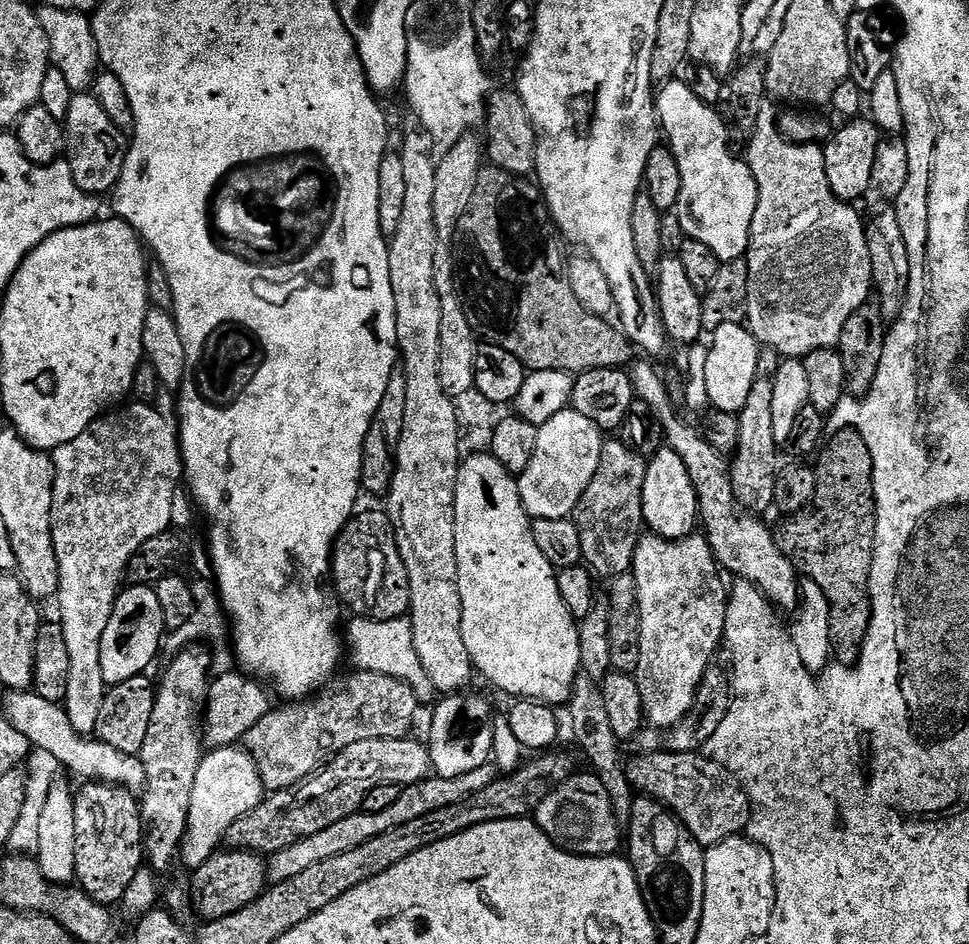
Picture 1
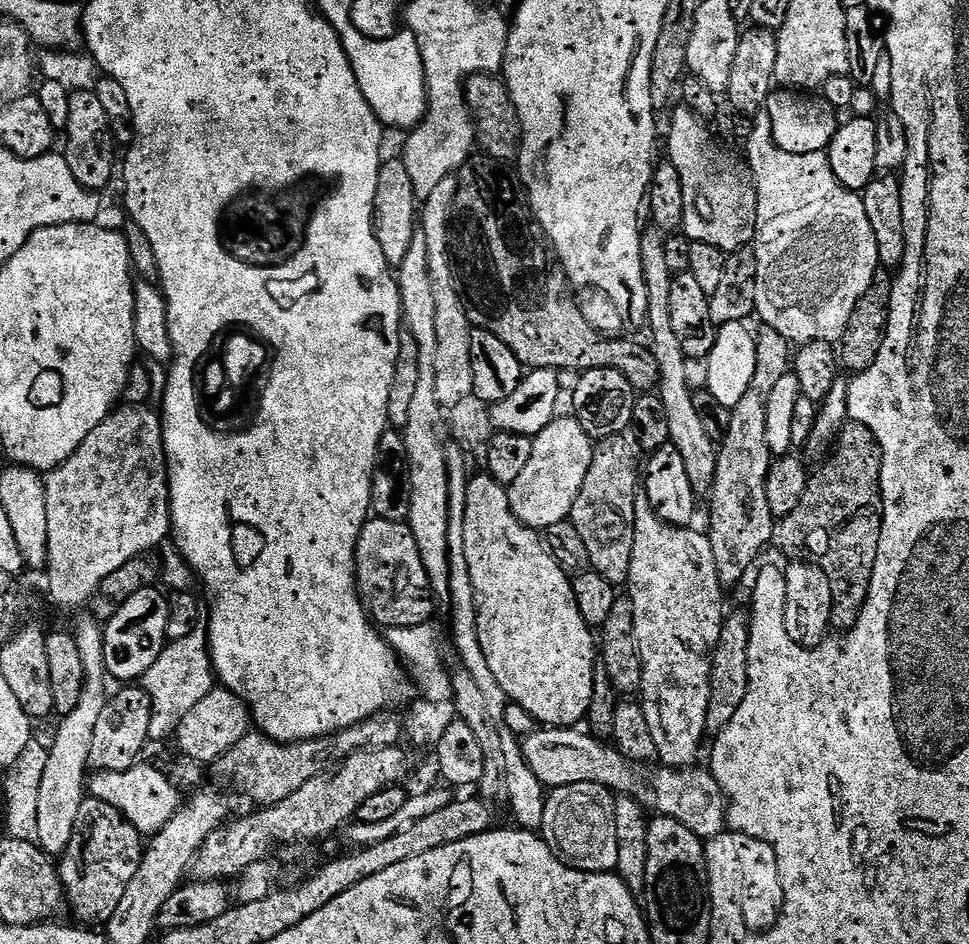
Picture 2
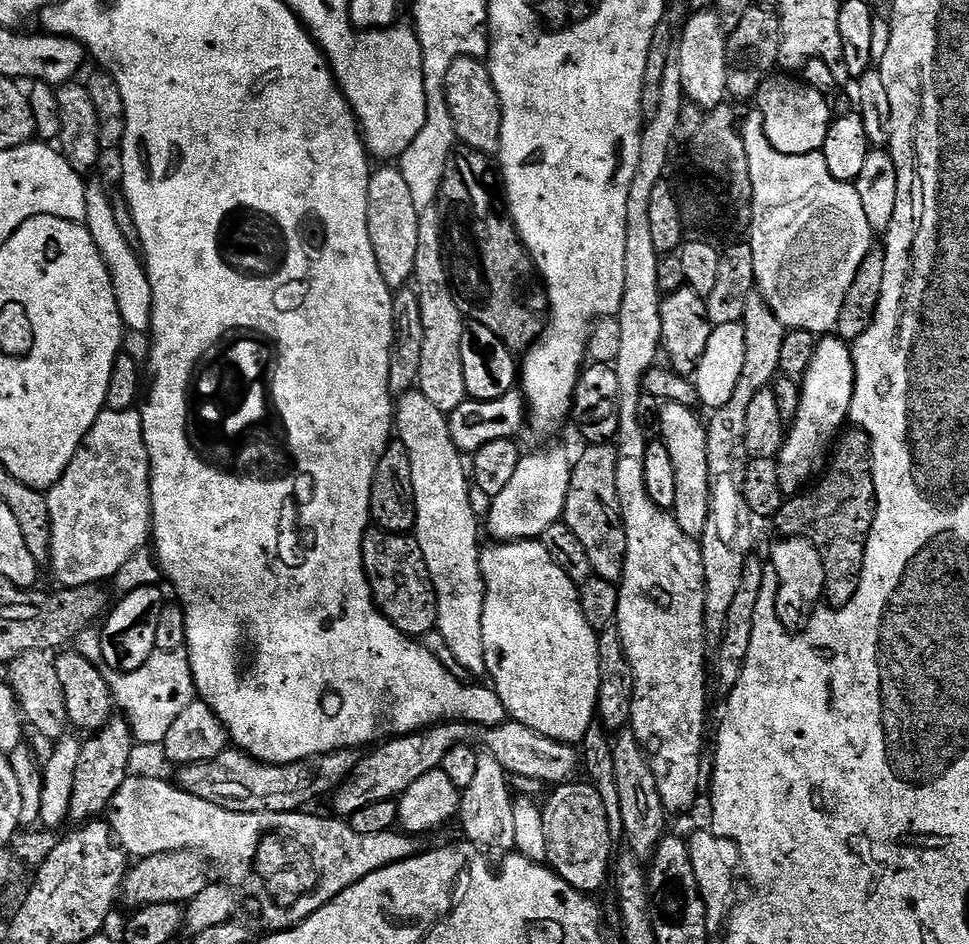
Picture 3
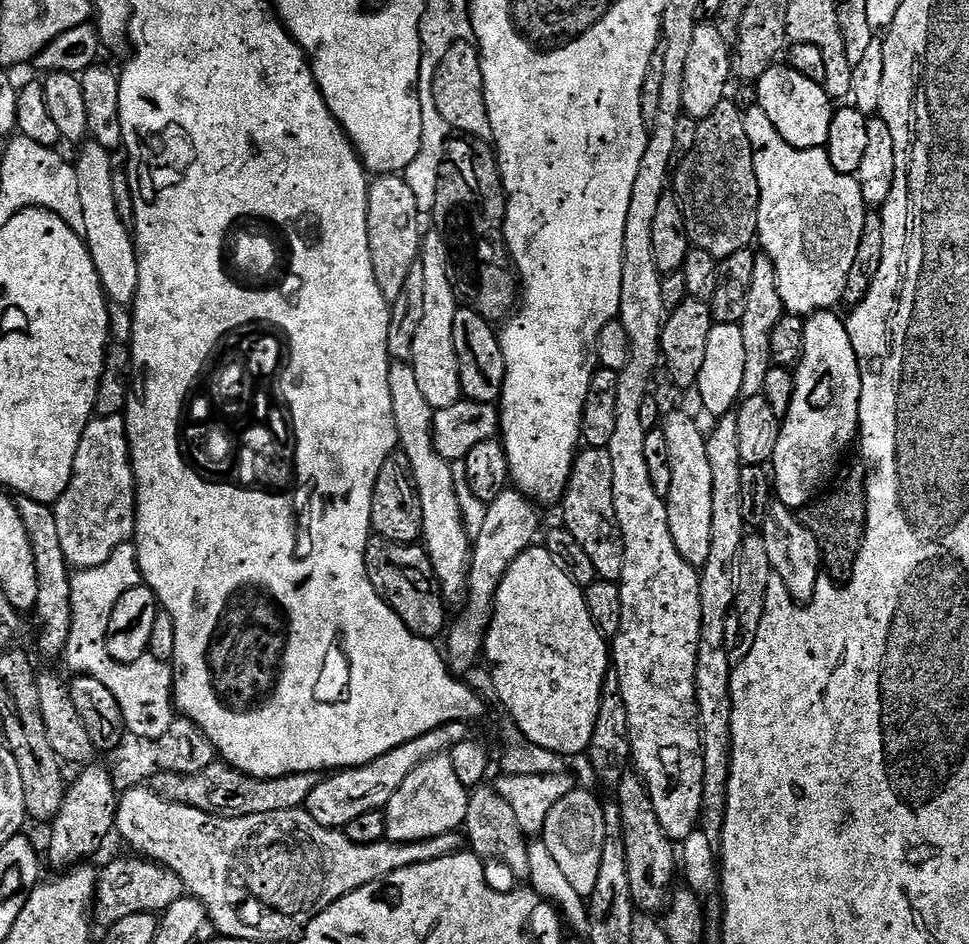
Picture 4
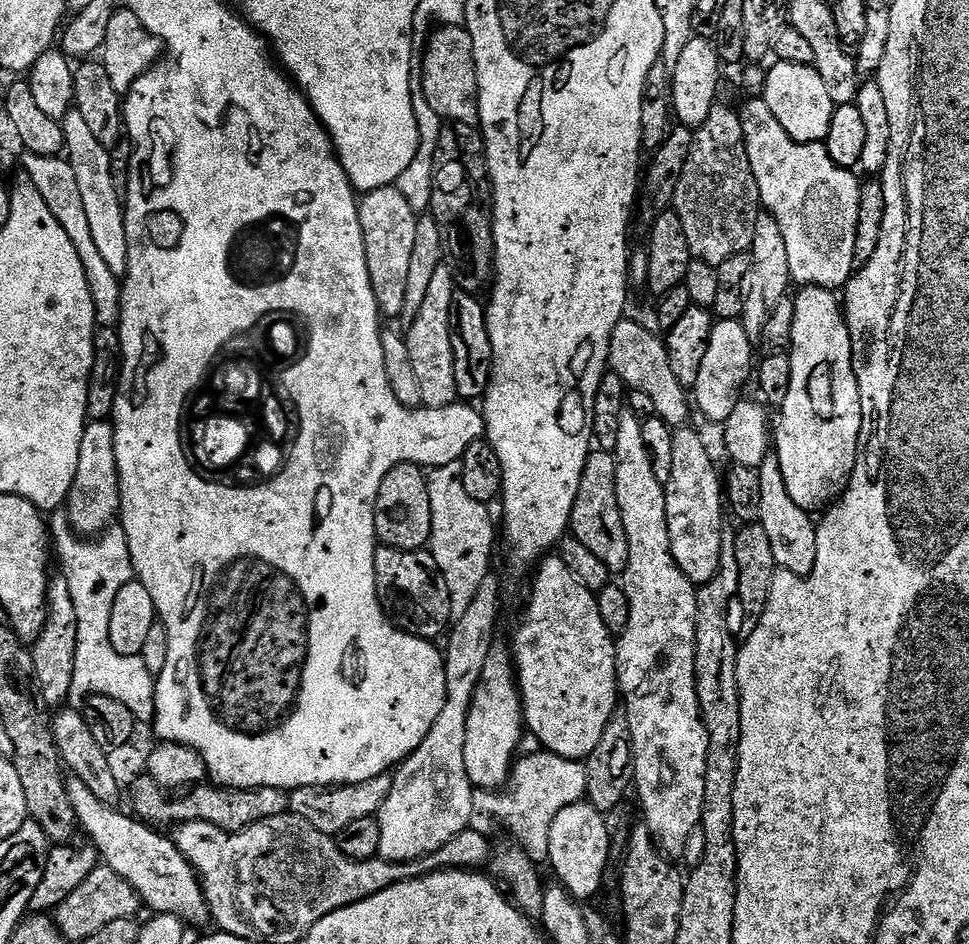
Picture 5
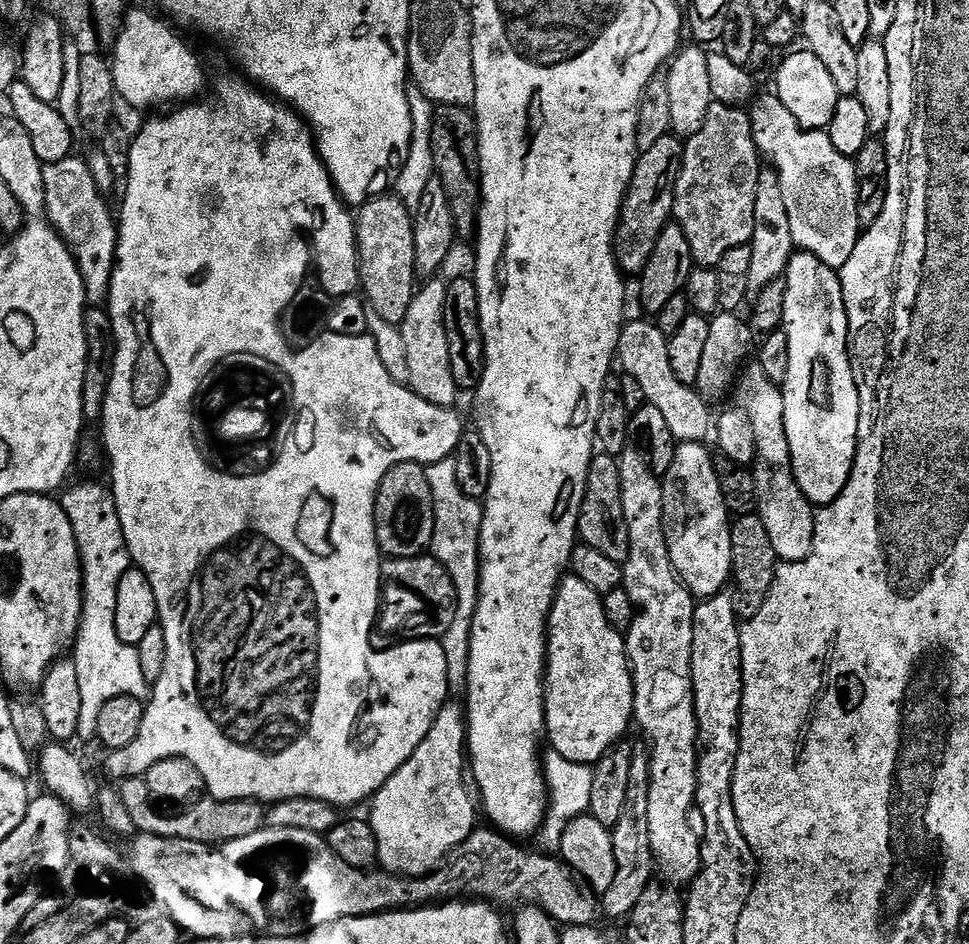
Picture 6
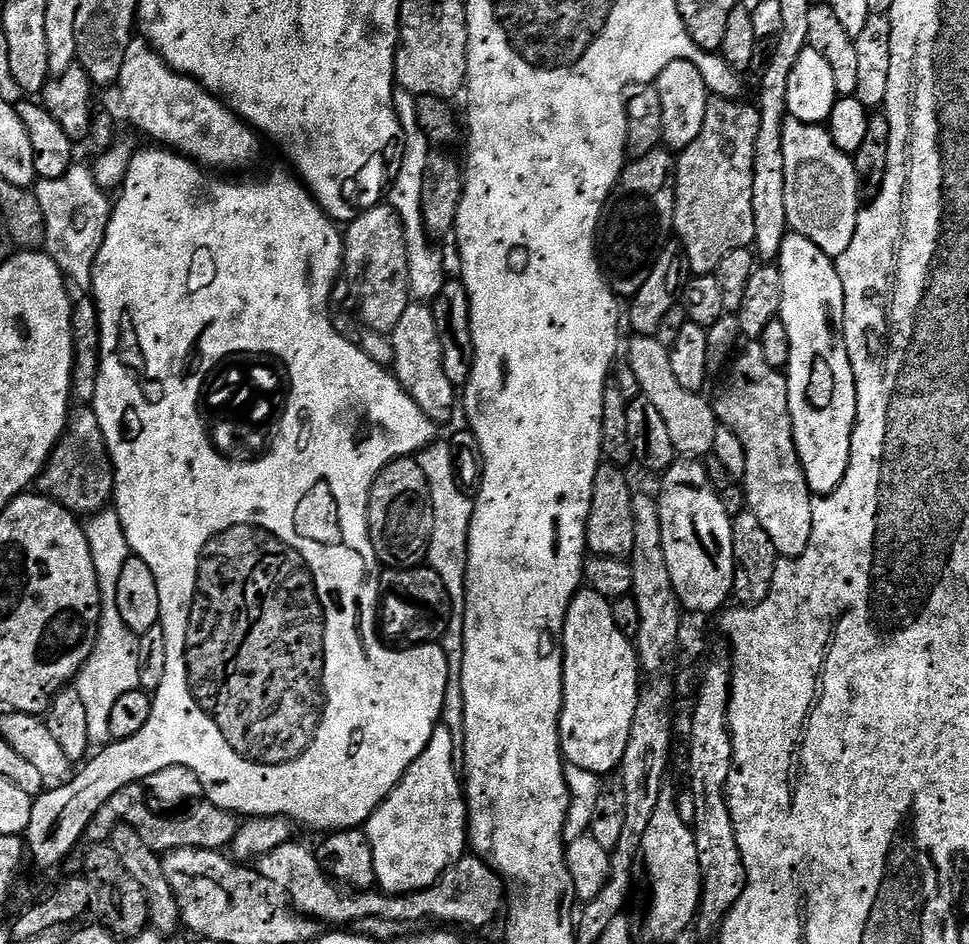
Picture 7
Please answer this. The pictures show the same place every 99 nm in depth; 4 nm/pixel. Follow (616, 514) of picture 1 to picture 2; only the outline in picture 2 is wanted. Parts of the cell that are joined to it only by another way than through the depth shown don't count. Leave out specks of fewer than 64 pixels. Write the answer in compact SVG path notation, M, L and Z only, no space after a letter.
M623 435L606 436L595 441L592 450L590 470L586 470L586 482L582 482L582 490L578 490L578 498L574 498L572 515L570 517L573 526L582 534L582 540L586 544L586 552L589 555L591 571L602 574L613 586L627 585L630 574L630 558L634 546L634 505L638 499L637 493L632 493L632 487L638 484L638 464L636 468L636 456L632 453L633 445L624 441Z

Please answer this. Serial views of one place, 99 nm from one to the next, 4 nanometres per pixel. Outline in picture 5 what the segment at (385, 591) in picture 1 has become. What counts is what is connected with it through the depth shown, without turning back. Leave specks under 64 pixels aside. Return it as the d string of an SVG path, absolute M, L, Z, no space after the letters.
M380 546L376 549L374 566L376 583L381 589L389 588L412 603L412 608L416 611L416 624L420 627L417 628L419 635L425 638L443 637L454 620L452 599L446 578L442 578L442 570L438 570L438 562L434 562L431 551Z

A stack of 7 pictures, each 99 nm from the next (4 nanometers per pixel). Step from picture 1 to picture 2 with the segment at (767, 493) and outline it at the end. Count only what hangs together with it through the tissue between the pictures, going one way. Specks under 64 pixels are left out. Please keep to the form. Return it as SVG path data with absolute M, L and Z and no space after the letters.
M757 327L754 332L757 364L749 388L742 400L731 409L729 426L716 453L716 477L712 483L712 517L706 535L716 563L721 585L736 584L748 572L756 555L772 538L774 518L766 502L766 474L774 459L766 446L766 402L770 390L790 372L790 342L773 328Z

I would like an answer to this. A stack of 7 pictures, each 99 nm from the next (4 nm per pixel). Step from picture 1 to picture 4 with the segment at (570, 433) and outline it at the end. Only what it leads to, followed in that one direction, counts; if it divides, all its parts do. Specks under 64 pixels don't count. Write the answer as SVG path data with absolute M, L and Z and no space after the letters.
M505 490L488 504L486 522L482 522L482 530L474 536L472 566L468 572L468 591L459 609L460 617L457 620L455 617L446 628L446 659L453 673L471 673L481 663L484 656L484 640L488 637L488 627L492 625L496 591L514 558L518 558L518 554L522 554L527 548L533 547L535 540L532 539L540 532L539 510L541 511L519 490Z

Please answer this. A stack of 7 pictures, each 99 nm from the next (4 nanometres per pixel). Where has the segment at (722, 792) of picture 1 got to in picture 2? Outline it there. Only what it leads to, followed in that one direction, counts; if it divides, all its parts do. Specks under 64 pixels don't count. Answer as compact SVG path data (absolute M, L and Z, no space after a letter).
M540 726L523 737L522 747L526 762L530 770L534 770L534 778L538 778L538 782L542 782L545 789L574 786L574 782L594 782L613 794L634 797L645 810L653 808L653 813L682 822L682 826L686 826L686 830L690 830L695 836L711 838L725 831L726 801L707 767L643 768L627 760L614 746L609 746L587 731L579 732L580 730L576 726Z

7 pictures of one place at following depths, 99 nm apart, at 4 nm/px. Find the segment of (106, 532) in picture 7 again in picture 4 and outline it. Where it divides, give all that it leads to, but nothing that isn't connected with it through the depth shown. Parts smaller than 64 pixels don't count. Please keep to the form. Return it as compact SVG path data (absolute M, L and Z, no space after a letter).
M129 542L118 546L102 566L93 568L81 568L72 573L72 621L70 622L70 638L64 647L63 659L76 674L93 676L98 678L118 698L118 706L122 706L122 718L124 727L129 733L138 739L150 739L158 741L166 730L170 730L172 721L177 719L178 709L175 703L168 704L136 704L136 676L140 676L140 692L148 696L159 688L165 690L172 687L172 666L167 660L155 660L146 655L138 658L138 662L123 664L114 658L110 658L108 649L108 627L110 626L110 614L114 614L114 606L118 606L118 598L126 590L134 590L141 587L142 575L138 550L135 543Z

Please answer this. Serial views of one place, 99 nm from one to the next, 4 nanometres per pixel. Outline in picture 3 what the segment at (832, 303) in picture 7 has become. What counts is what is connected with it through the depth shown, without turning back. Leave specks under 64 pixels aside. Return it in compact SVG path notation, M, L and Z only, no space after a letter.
M835 334L825 335L817 343L814 352L814 362L810 364L810 370L804 375L800 389L798 414L790 422L790 427L787 429L784 437L784 445L780 448L778 457L780 485L784 488L785 493L799 493L825 467L826 461L829 459L830 453L841 435L842 429L849 423L855 389L856 371L852 361L851 347Z

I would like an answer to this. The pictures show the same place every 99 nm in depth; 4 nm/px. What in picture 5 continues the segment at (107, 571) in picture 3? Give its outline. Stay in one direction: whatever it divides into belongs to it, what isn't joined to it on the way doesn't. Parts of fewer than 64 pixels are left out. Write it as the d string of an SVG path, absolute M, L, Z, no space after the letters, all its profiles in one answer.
M94 420L84 426L78 474L66 501L73 525L81 533L96 534L115 525L120 515L120 474L116 457L116 429L108 420Z

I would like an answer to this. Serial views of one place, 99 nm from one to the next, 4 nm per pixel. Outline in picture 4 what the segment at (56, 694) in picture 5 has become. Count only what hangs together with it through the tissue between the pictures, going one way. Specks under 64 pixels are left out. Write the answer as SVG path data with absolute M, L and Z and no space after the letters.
M20 496L16 500L22 522L30 538L30 548L34 550L34 571L38 574L38 602L34 616L40 619L40 648L48 656L63 657L64 647L70 638L72 621L72 573L66 554L62 554L62 542L58 535L58 518L51 504L39 504L29 496Z

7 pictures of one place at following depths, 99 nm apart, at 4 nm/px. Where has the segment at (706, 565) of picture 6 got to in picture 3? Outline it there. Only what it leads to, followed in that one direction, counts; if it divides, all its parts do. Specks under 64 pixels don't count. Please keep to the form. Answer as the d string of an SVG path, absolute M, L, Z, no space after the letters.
M668 402L661 407L658 421L658 436L664 441L666 450L670 450L670 458L674 458L675 478L678 481L678 495L674 498L671 511L682 531L693 538L699 538L706 530L706 522L710 518L712 493L710 462L706 458L708 429L705 421L700 421L696 414L691 408Z

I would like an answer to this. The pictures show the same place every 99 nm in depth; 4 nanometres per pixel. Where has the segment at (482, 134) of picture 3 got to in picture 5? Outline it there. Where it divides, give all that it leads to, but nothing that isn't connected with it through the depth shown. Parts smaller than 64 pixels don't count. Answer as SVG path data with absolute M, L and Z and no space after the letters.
M445 24L433 32L424 48L424 96L445 121L476 124L480 119L480 87L472 36L459 24Z

